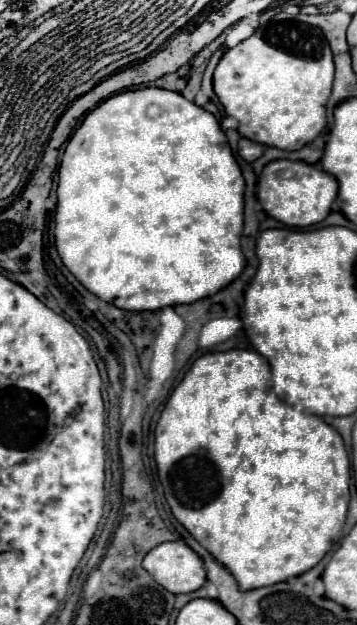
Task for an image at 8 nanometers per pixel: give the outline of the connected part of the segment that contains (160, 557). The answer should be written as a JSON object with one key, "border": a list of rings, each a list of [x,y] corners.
{"border":[[[184,541],[156,545],[142,561],[142,567],[170,593],[192,593],[206,581],[206,569],[198,553]]]}

